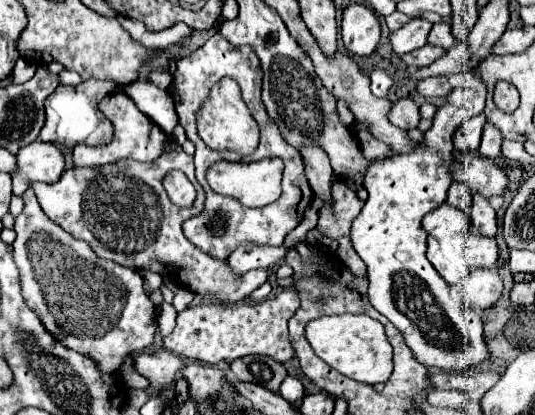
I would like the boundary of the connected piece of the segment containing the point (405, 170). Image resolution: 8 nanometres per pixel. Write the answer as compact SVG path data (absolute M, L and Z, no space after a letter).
M475 70L465 72L465 84L455 88L447 98L449 104L441 106L439 112L433 118L433 126L425 132L423 140L419 142L419 150L413 150L411 154L395 154L383 160L371 162L365 174L363 186L369 192L369 198L361 210L361 214L353 220L351 226L351 242L359 258L367 264L369 274L369 300L377 312L381 312L399 332L403 334L407 346L413 350L415 358L427 366L427 368L443 368L443 370L467 370L471 366L477 366L481 360L489 356L485 342L483 342L483 322L481 318L473 320L473 314L469 314L465 308L451 304L449 298L449 286L447 282L437 274L433 264L425 258L427 250L427 234L421 228L423 216L445 202L447 190L451 184L451 162L453 162L453 144L451 138L457 130L457 126L475 114L481 114L485 108L485 86L475 76Z

